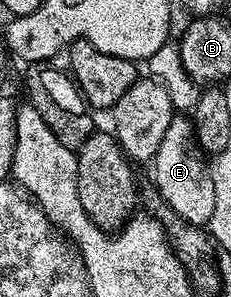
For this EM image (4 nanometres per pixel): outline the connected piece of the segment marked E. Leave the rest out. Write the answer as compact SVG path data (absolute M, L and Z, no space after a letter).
M183 113L171 117L168 130L158 144L151 162L153 179L159 197L183 222L198 227L206 226L214 210L214 186L210 164L196 139L194 120Z

